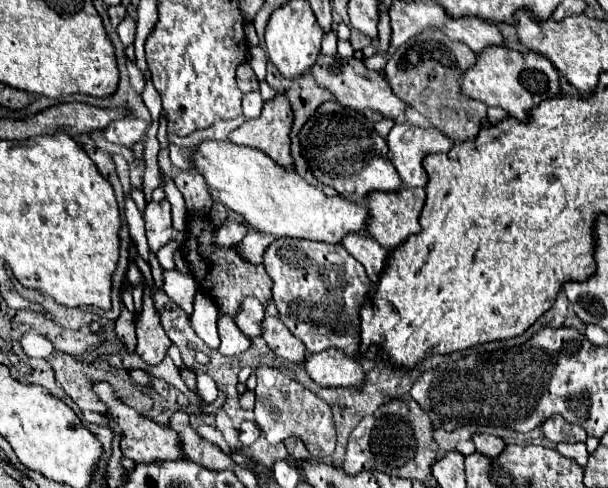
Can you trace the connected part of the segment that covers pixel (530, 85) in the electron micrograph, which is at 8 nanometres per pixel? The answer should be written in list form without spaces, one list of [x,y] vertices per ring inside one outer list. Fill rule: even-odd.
[[[491,46],[477,56],[477,64],[461,78],[461,92],[481,100],[487,106],[499,106],[517,120],[527,120],[529,112],[547,98],[561,96],[557,68],[537,52],[517,52],[503,46]]]

